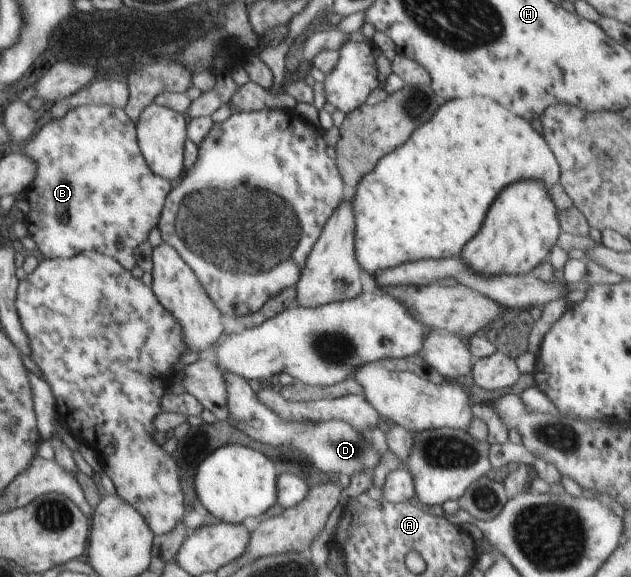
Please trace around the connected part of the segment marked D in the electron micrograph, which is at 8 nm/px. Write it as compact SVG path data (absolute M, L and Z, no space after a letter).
M226 373L225 395L228 395L228 422L240 433L248 436L254 443L264 443L282 449L296 449L304 455L311 465L323 473L343 473L352 477L364 469L375 470L382 461L382 455L374 448L369 434L358 433L344 421L282 421L272 409L258 401L257 393L250 387L249 381Z

